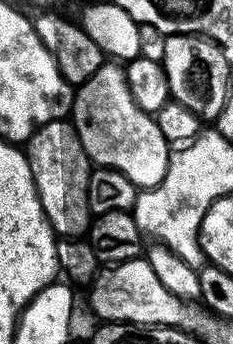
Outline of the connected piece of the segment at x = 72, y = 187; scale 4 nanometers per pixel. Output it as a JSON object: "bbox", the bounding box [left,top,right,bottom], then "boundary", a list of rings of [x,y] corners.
{"bbox":[25,120,93,236],"boundary":[[[56,120],[39,127],[32,138],[25,143],[27,161],[31,164],[31,175],[39,193],[45,216],[49,224],[59,236],[79,236],[88,229],[93,221],[93,215],[87,203],[87,175],[89,173],[89,159],[79,142],[74,125],[67,120]]]}

